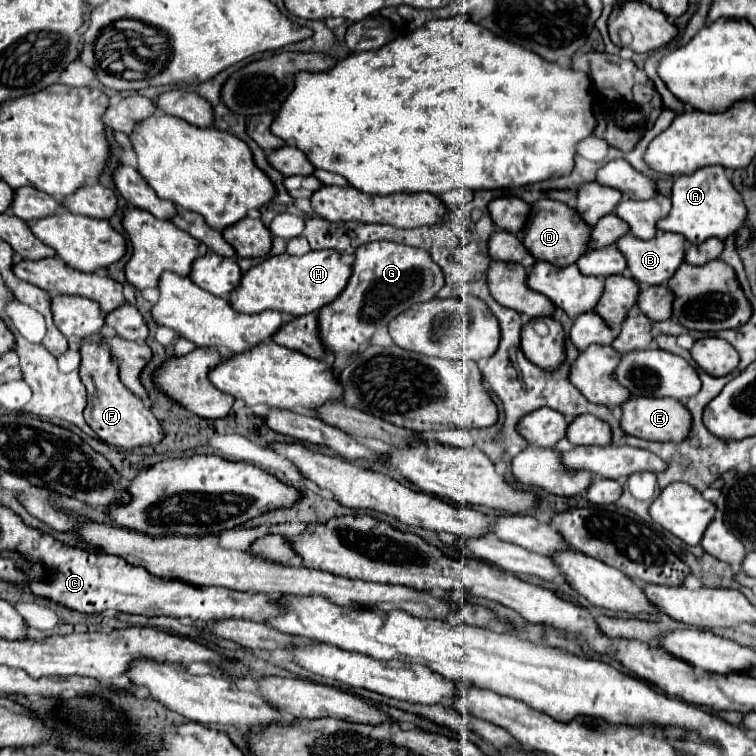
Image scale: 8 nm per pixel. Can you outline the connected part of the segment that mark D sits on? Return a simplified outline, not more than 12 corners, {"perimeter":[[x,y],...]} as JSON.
{"perimeter":[[538,200],[522,242],[562,268],[588,252],[590,230],[556,200]]}

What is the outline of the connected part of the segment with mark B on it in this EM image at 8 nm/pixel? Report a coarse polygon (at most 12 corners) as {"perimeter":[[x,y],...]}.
{"perimeter":[[626,234],[616,246],[634,280],[666,284],[684,262],[686,240]]}

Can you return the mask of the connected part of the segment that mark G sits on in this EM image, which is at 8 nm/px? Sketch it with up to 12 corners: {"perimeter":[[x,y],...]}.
{"perimeter":[[356,250],[346,290],[320,310],[334,370],[376,330],[444,286],[430,254]]}

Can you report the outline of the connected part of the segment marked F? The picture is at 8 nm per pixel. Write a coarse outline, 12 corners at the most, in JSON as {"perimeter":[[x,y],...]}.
{"perimeter":[[82,342],[84,418],[124,450],[160,444],[152,410],[104,344]]}

